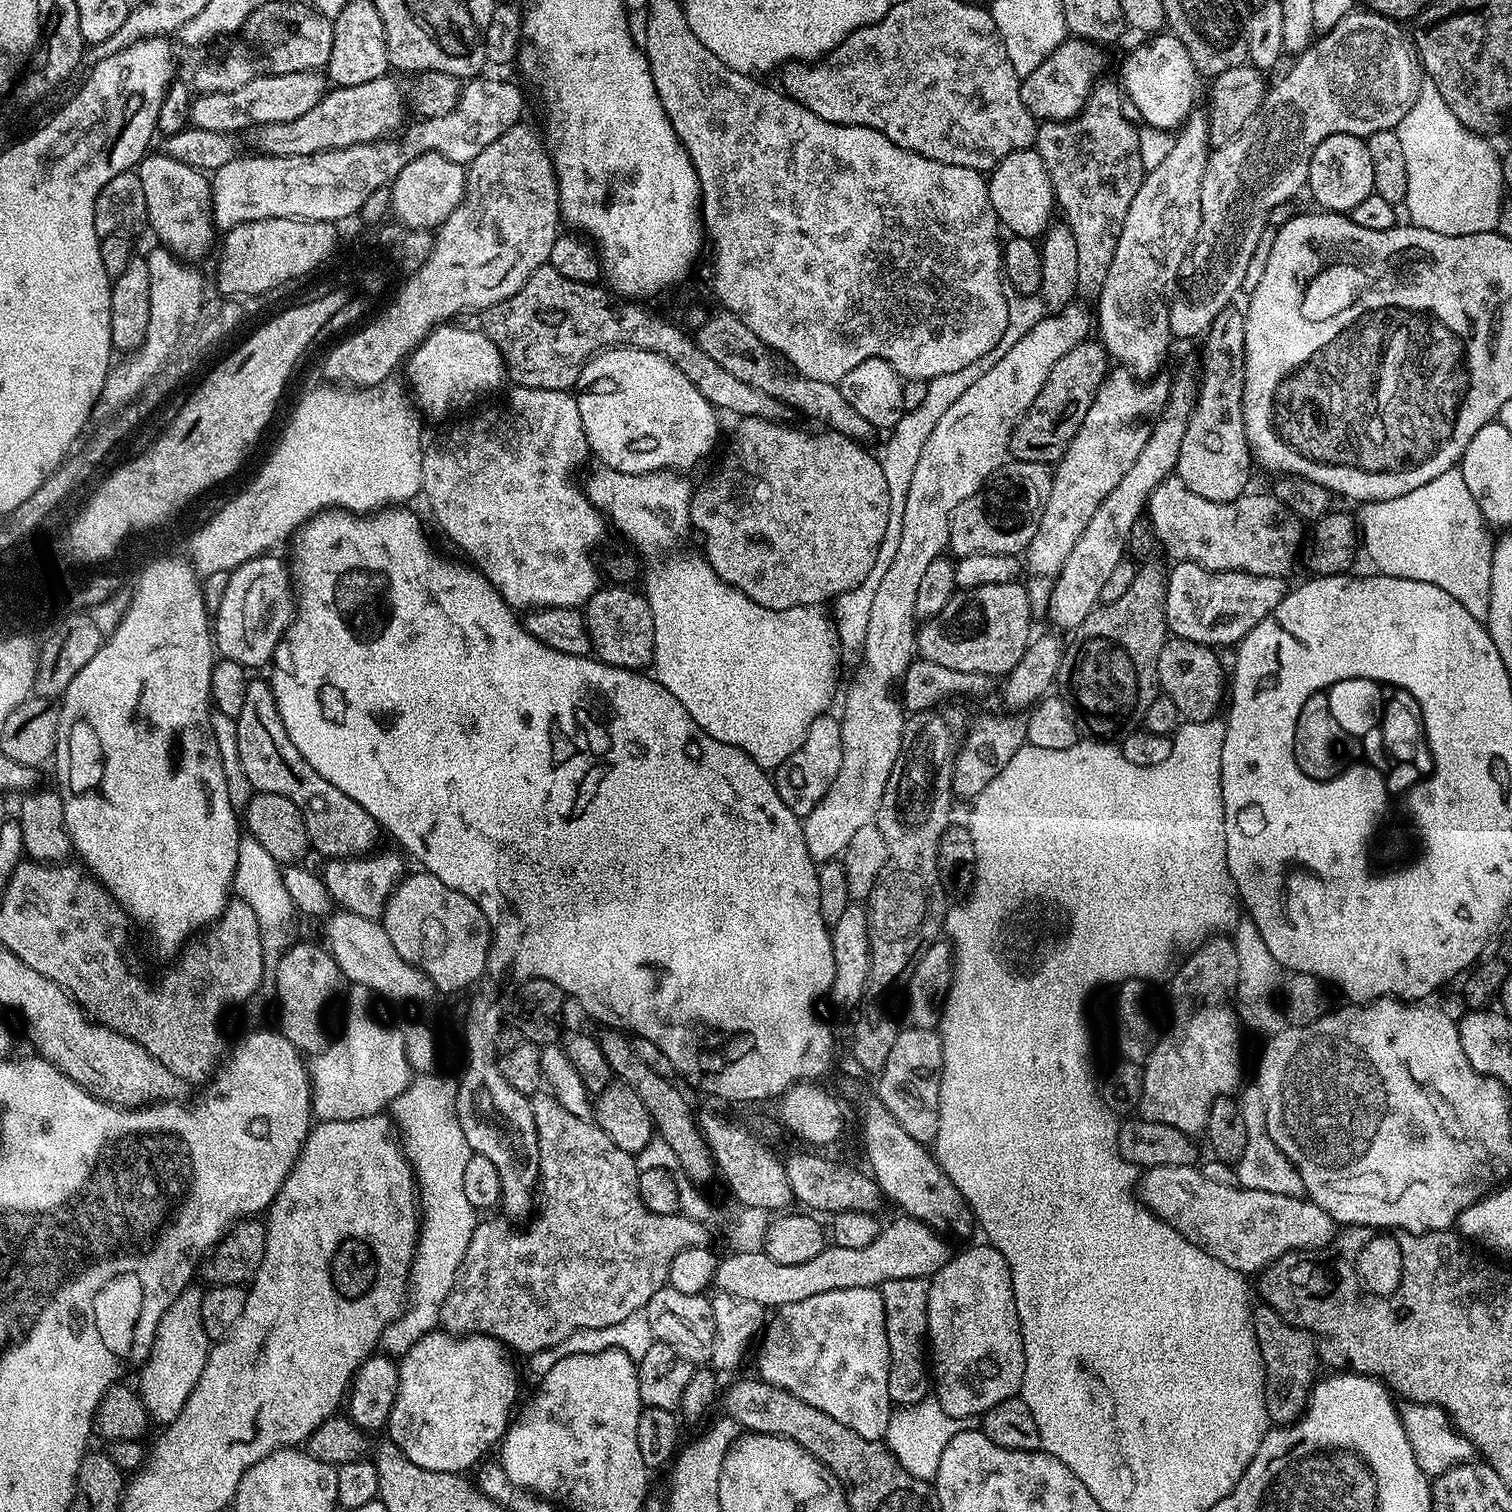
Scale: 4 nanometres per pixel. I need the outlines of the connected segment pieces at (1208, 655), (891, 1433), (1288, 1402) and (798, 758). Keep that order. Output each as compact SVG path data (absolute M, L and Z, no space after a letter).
M1181 636L1164 641L1162 654L1158 654L1158 678L1163 695L1174 698L1181 717L1189 720L1211 720L1217 715L1220 703L1226 700L1226 668L1220 665L1213 649L1207 644L1190 642Z
M929 1398L922 1403L897 1407L893 1411L888 1423L886 1447L907 1472L922 1480L931 1481L936 1475L938 1464L942 1462L942 1452L946 1450L946 1446L950 1446L950 1440L961 1430L961 1421L946 1414L939 1402Z
M1257 1307L1252 1321L1256 1341L1264 1359L1264 1393L1268 1419L1273 1425L1283 1426L1293 1419L1292 1396L1303 1397L1317 1383L1318 1344L1312 1333L1304 1331L1303 1328L1295 1328L1270 1307Z
M832 714L814 718L814 722L810 722L810 730L806 730L806 742L802 742L802 746L798 746L798 750L794 750L794 754L790 754L790 758L786 758L786 762L782 762L774 772L778 794L794 815L808 816L810 810L822 802L834 778L838 778L838 770L842 770L843 753L840 720Z

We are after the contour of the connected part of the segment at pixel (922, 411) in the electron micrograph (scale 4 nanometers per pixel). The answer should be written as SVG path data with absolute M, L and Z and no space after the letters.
M1002 350L988 351L986 354L964 366L962 370L951 374L940 375L938 378L929 381L925 385L924 396L912 410L905 411L895 427L889 433L889 440L884 448L884 454L880 456L883 466L883 473L886 477L886 486L890 492L890 513L887 523L885 537L878 550L878 556L875 559L874 567L861 586L856 586L854 590L847 591L836 597L832 609L832 620L836 626L836 633L839 635L841 647L846 650L859 651L863 649L866 640L866 633L870 622L871 603L874 602L874 596L878 592L878 585L882 582L883 575L890 570L890 565L894 562L894 557L898 554L899 539L902 538L903 515L906 512L906 495L909 493L910 481L913 478L913 467L917 464L918 455L926 444L927 438L930 438L931 431L938 426L938 421L950 410L950 406L962 398L970 387L974 386L1003 357L1007 355Z

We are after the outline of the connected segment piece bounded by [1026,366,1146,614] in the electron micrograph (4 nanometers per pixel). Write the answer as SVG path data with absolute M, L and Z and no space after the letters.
M1116 366L1105 376L1098 394L1094 394L1090 410L1086 410L1086 418L1082 418L1082 426L1078 426L1078 434L1074 434L1070 446L1055 465L1048 501L1040 515L1034 538L1026 549L1026 572L1032 575L1026 580L1026 587L1033 613L1047 613L1052 587L1066 558L1070 558L1070 550L1074 550L1074 542L1078 542L1082 530L1086 530L1086 522L1094 518L1094 510L1098 510L1098 506L1108 497L1110 490L1114 490L1118 482L1122 482L1126 470L1130 470L1134 462L1138 462L1138 456L1146 446L1144 432L1128 432L1128 424L1124 424L1124 416L1128 416L1128 371L1127 367Z

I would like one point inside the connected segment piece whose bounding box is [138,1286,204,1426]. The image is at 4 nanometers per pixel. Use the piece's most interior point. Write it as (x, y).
(164, 1383)

